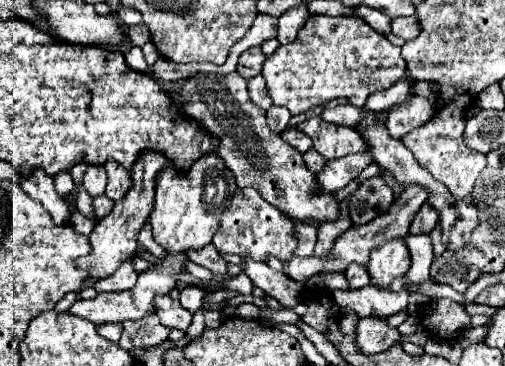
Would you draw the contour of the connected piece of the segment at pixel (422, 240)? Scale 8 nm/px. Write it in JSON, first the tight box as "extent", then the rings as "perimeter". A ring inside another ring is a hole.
{"extent":[404,232,434,292],"perimeter":[[[408,232],[404,236],[404,242],[406,242],[406,246],[410,248],[410,254],[412,254],[412,266],[406,274],[406,278],[412,282],[408,292],[412,292],[414,284],[430,278],[428,270],[430,270],[430,264],[434,260],[434,248],[432,248],[432,240],[430,240],[428,234],[410,234]]]}

